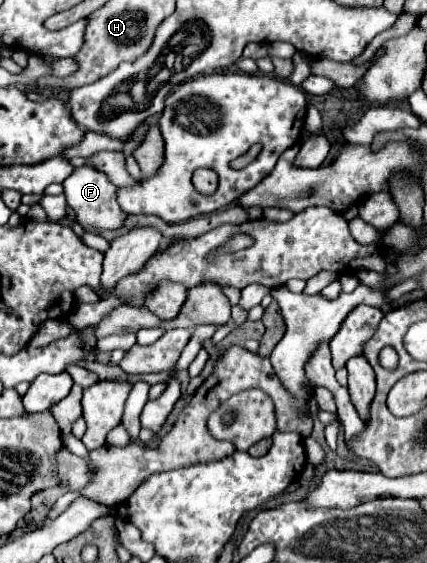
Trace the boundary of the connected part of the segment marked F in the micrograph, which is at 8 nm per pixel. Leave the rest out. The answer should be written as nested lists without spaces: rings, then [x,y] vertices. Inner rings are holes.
[[[90,165],[76,167],[74,173],[64,181],[64,195],[66,195],[68,205],[76,211],[78,223],[82,225],[82,229],[86,233],[94,233],[94,235],[100,235],[102,231],[116,231],[116,229],[124,227],[128,213],[124,213],[120,209],[120,205],[116,201],[116,191],[118,191],[118,187],[108,179],[108,175]]]

